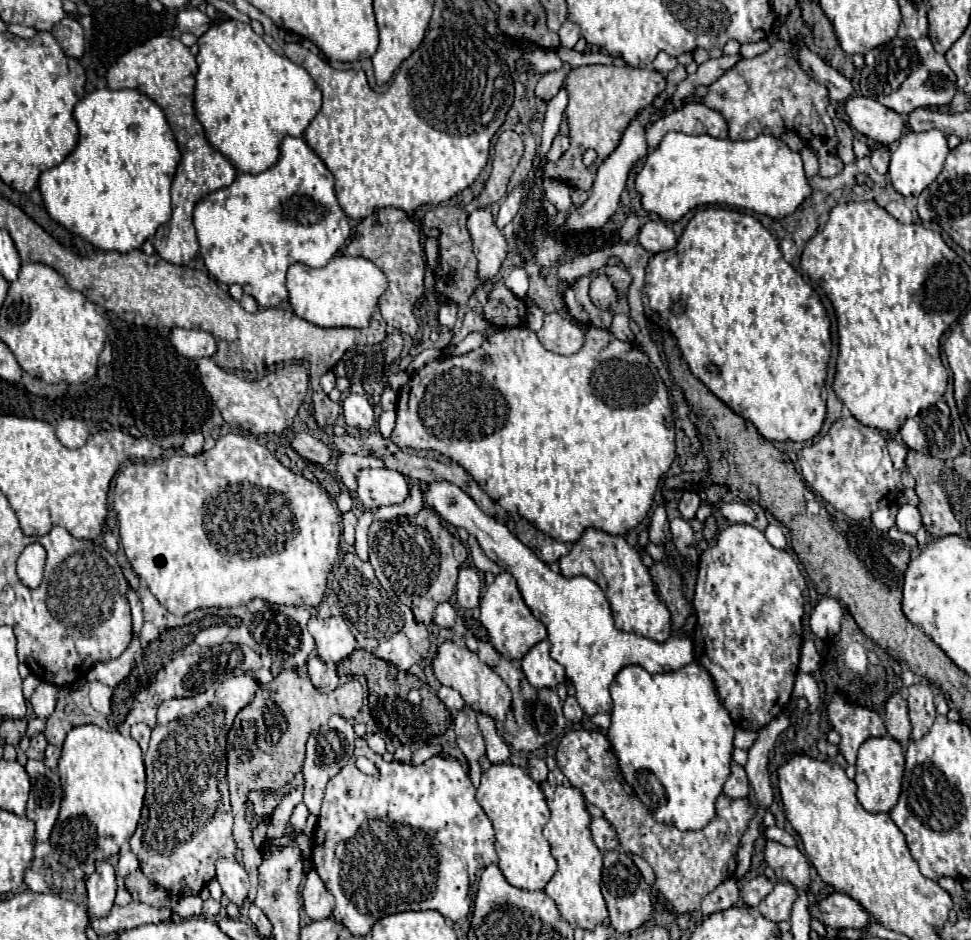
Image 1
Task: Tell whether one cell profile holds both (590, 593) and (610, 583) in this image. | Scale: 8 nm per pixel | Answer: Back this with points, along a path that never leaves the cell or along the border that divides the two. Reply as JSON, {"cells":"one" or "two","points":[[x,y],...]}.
{"cells":"two","points":[[557,570],[566,578],[582,575],[590,578],[592,582],[596,582],[608,597],[613,619],[618,630],[634,633]]}

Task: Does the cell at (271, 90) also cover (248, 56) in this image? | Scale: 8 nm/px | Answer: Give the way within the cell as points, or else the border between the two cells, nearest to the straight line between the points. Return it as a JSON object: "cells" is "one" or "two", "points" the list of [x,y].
{"cells":"one","points":[[271,89]]}

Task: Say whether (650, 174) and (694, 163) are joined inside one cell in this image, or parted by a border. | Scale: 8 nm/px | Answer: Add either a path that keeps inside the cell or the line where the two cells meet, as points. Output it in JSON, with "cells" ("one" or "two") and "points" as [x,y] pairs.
{"cells":"one","points":[[649,182]]}

